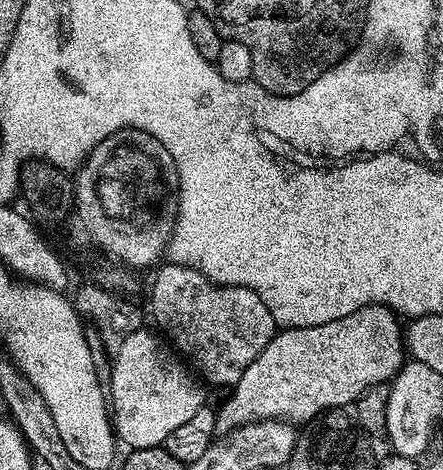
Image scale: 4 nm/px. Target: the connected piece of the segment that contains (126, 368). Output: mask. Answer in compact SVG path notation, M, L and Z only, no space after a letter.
M146 328L138 329L136 333L129 335L129 339L125 339L125 343L121 343L121 351L113 354L115 366L111 369L111 385L109 381L109 409L113 414L116 438L122 444L124 441L128 450L162 447L165 439L169 439L169 431L183 426L196 411L205 408L205 389L197 380L196 374L154 332L147 332Z

